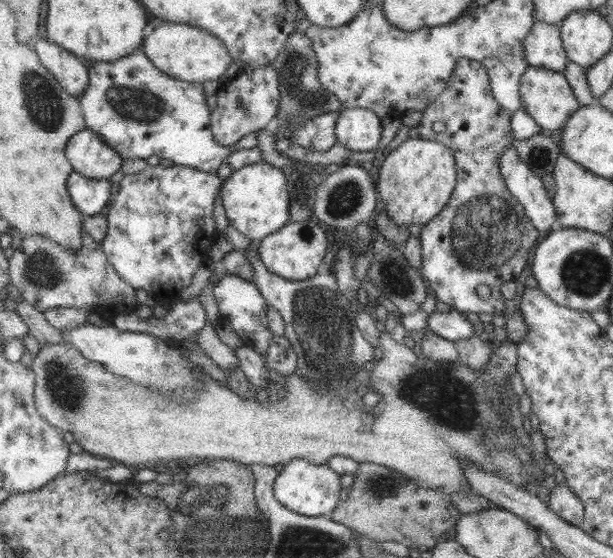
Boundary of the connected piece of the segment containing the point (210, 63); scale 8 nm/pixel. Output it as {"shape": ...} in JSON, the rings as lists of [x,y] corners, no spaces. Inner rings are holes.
{"shape":[[[179,22],[157,24],[153,32],[143,40],[141,49],[159,70],[185,82],[224,80],[227,67],[233,62],[225,45],[211,33]]]}

